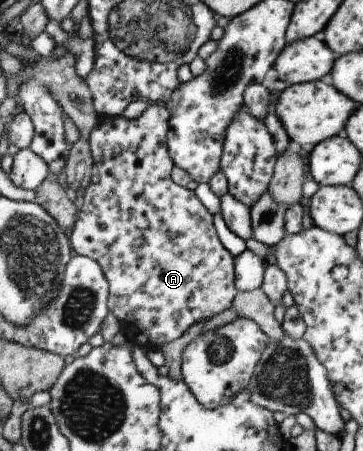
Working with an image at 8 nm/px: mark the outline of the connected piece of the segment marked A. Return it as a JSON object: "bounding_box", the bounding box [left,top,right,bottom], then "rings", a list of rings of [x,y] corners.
{"bounding_box":[70,103,239,348],"rings":[[[154,103],[151,105],[141,117],[137,119],[125,119],[123,116],[104,117],[98,123],[97,127],[91,133],[90,145],[87,151],[94,159],[96,164],[99,182],[89,185],[85,191],[84,204],[80,210],[80,217],[73,231],[70,232],[70,243],[76,254],[80,254],[94,261],[97,261],[104,270],[105,277],[110,285],[109,309],[118,321],[123,325],[123,331],[133,337],[136,344],[155,345],[155,348],[163,347],[169,343],[175,342],[175,339],[180,339],[199,321],[205,321],[220,315],[223,311],[231,310],[231,305],[237,297],[239,289],[236,285],[236,257],[233,257],[223,243],[219,241],[217,229],[215,229],[215,221],[211,211],[199,199],[197,193],[189,191],[185,187],[180,187],[171,179],[171,171],[173,171],[174,163],[170,158],[169,153],[169,123],[171,121],[171,111],[167,109],[165,103]]]}

